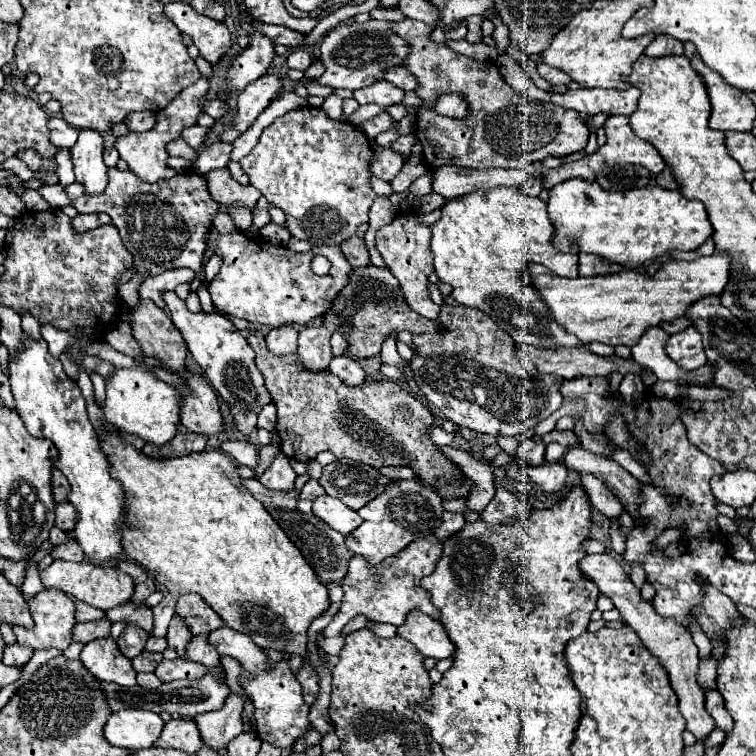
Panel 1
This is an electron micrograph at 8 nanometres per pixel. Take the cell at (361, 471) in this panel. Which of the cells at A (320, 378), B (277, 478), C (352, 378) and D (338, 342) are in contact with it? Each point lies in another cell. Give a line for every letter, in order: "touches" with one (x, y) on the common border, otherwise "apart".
A: touches (358, 462)
B: apart
C: apart
D: apart

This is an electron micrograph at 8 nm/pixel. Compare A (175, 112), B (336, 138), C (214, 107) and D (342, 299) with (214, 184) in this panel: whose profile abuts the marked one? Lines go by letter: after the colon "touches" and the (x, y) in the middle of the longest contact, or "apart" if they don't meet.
A: apart
B: touches (255, 188)
C: apart
D: apart

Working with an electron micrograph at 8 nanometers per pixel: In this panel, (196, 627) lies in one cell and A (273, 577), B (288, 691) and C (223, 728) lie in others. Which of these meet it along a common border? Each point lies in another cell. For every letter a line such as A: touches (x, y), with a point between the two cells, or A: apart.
A: touches (207, 604)
B: touches (215, 630)
C: apart

